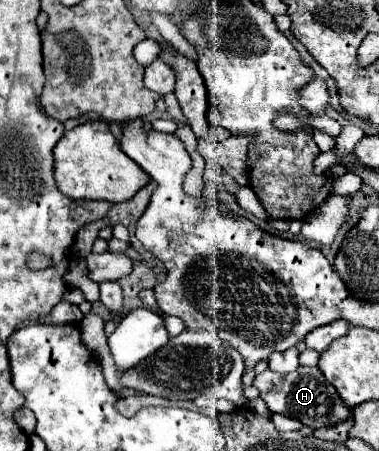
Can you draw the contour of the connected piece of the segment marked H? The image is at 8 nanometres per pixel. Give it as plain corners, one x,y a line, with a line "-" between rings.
298,367
296,371
286,375
266,369
254,377
254,387
260,391
260,397
266,401
270,413
296,417
312,429
328,427
332,423
344,421
350,415
350,409
342,403
336,389
324,379
318,367

